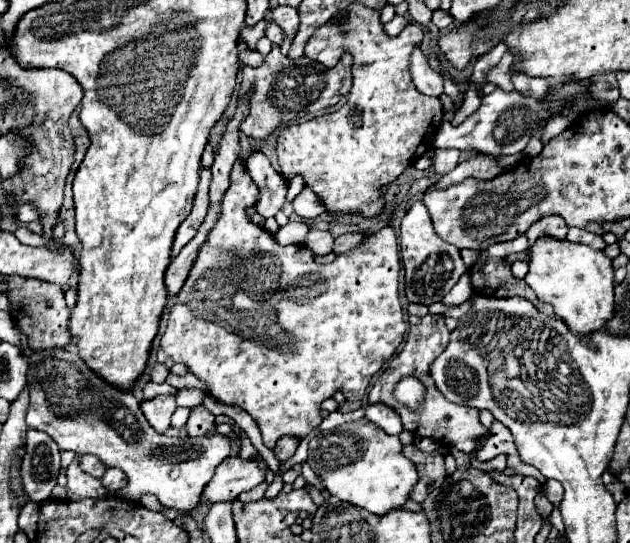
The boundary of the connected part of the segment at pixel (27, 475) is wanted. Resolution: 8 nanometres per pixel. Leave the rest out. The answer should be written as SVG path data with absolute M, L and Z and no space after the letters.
M29 429L25 457L21 461L21 479L29 499L41 503L51 497L61 469L57 443L43 431Z

